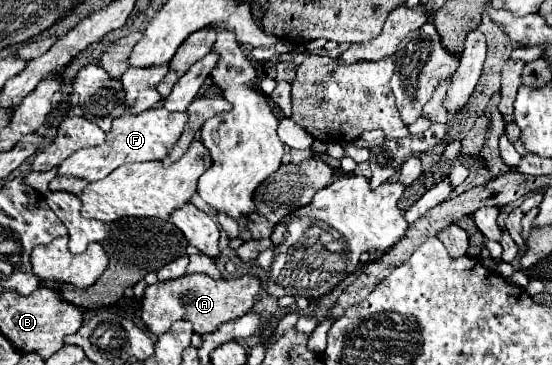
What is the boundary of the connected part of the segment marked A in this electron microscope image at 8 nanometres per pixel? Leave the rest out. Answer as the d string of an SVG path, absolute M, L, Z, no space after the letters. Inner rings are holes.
M185 274L183 278L155 282L153 286L145 288L141 300L141 320L155 336L167 332L175 320L187 320L193 324L195 334L207 334L221 324L247 314L259 290L261 282L251 274L235 280L213 280L207 274Z

